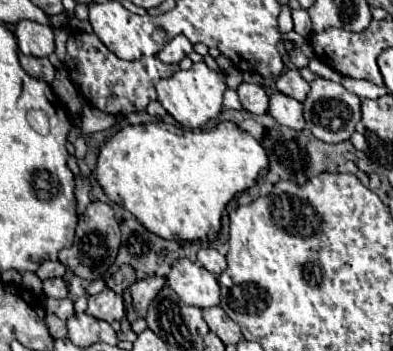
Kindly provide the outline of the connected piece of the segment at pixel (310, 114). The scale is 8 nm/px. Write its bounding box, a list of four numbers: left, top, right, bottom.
[303,78,361,142]

